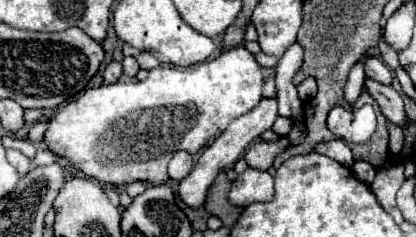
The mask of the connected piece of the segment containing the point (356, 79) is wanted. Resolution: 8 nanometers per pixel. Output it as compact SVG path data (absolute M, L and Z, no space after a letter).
M358 62L348 74L348 80L344 86L344 100L348 104L354 104L362 94L362 86L364 86L364 62Z

